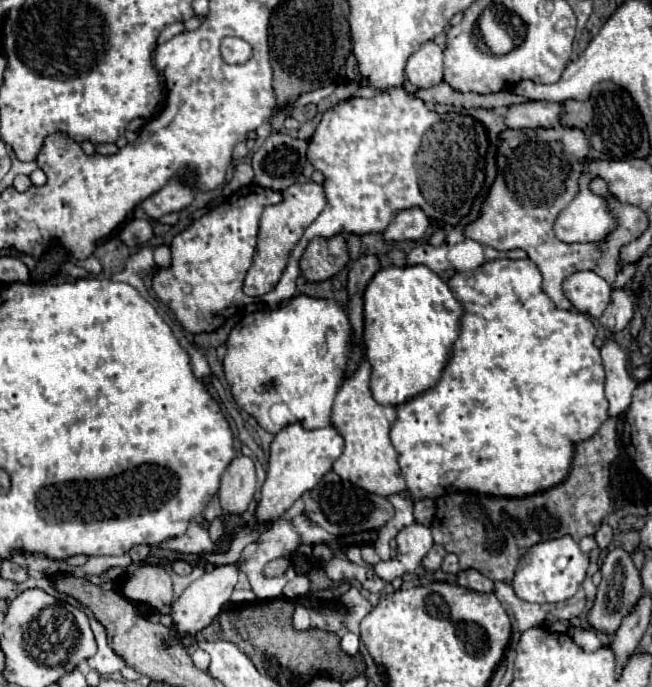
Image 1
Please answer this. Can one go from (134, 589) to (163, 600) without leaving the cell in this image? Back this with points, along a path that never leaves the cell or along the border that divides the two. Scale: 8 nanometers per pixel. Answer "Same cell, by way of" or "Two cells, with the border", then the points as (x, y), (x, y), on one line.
Same cell, by way of (153, 589)

